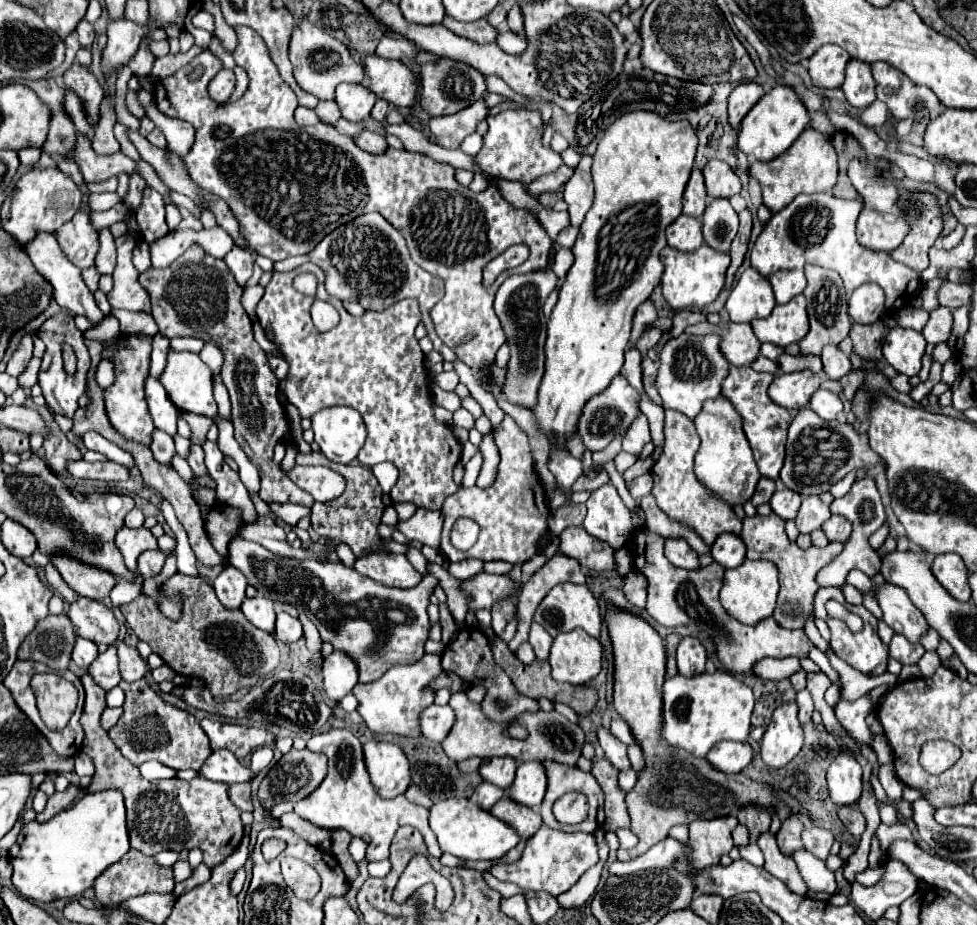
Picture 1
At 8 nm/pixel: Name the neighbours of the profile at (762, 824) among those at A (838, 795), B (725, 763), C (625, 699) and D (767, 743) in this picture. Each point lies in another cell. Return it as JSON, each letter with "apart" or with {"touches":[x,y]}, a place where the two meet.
{"A":"apart","B":"apart","C":{"touches":[755,804]},"D":"apart"}

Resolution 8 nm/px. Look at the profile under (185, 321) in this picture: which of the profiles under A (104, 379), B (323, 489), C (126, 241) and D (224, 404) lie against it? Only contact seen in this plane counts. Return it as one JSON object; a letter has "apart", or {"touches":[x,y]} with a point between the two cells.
{"A":"apart","B":{"touches":[299,487]},"C":{"touches":[146,291]},"D":{"touches":[228,395]}}

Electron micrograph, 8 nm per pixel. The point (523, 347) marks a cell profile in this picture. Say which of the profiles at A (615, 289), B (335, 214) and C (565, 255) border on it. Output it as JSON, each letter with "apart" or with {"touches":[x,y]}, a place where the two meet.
{"A":{"touches":[543,365]},"B":{"touches":[498,316]},"C":{"touches":[554,273]}}

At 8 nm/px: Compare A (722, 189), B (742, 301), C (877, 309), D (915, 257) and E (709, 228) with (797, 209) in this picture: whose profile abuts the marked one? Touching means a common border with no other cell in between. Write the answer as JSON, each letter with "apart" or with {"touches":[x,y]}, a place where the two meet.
{"A":"apart","B":{"touches":[768,281]},"C":{"touches":[875,284]},"D":{"touches":[903,263]},"E":"apart"}

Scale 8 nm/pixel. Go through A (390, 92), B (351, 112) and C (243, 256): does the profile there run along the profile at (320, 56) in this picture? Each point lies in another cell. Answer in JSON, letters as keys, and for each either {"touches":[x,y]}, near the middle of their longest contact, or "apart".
{"A":{"touches":[364,72]},"B":{"touches":[346,82]},"C":"apart"}

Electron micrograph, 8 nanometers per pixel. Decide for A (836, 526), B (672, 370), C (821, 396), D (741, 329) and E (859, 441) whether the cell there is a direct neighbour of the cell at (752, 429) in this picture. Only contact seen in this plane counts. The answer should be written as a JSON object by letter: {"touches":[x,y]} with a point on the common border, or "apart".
{"A":"apart","B":{"touches":[724,378]},"C":"apart","D":{"touches":[741,365]},"E":{"touches":[785,447]}}

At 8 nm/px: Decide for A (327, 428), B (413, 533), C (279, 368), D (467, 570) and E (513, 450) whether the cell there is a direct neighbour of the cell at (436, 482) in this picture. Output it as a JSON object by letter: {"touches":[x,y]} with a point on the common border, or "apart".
{"A":{"touches":[357,412]},"B":{"touches":[429,509]},"C":{"touches":[288,370]},"D":"apart","E":{"touches":[447,497]}}

